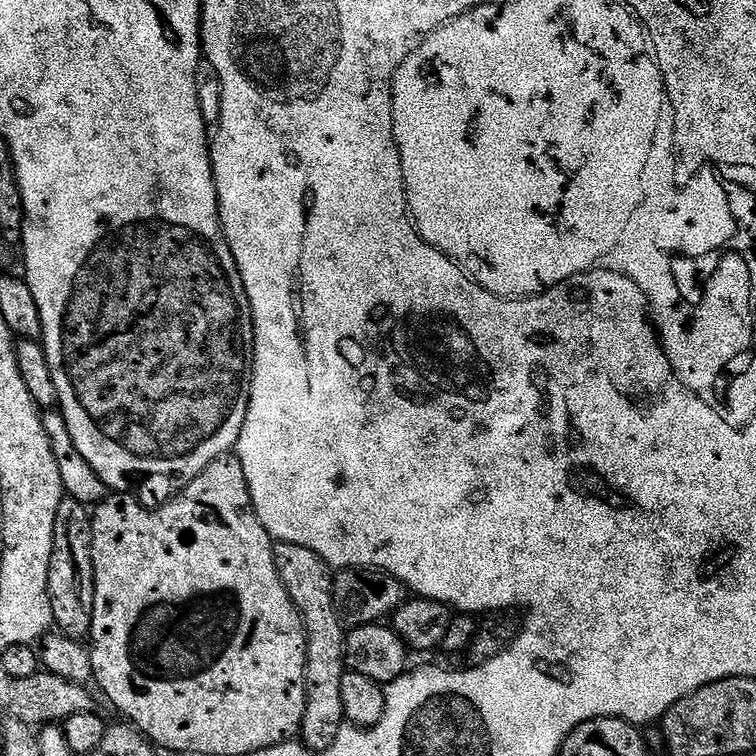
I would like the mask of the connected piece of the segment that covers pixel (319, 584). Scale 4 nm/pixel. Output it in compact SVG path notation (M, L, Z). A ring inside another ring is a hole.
M280 544L276 557L276 568L280 572L280 580L284 588L290 594L290 598L296 604L300 615L304 617L304 630L308 638L308 661L304 667L304 683L308 693L308 701L304 707L304 722L302 725L302 743L309 753L323 754L338 738L340 729L345 723L344 707L342 706L342 677L346 671L344 663L344 641L346 628L342 623L334 603L334 580L330 575L330 569L323 560L319 560L314 553L305 548L299 548L293 544Z

